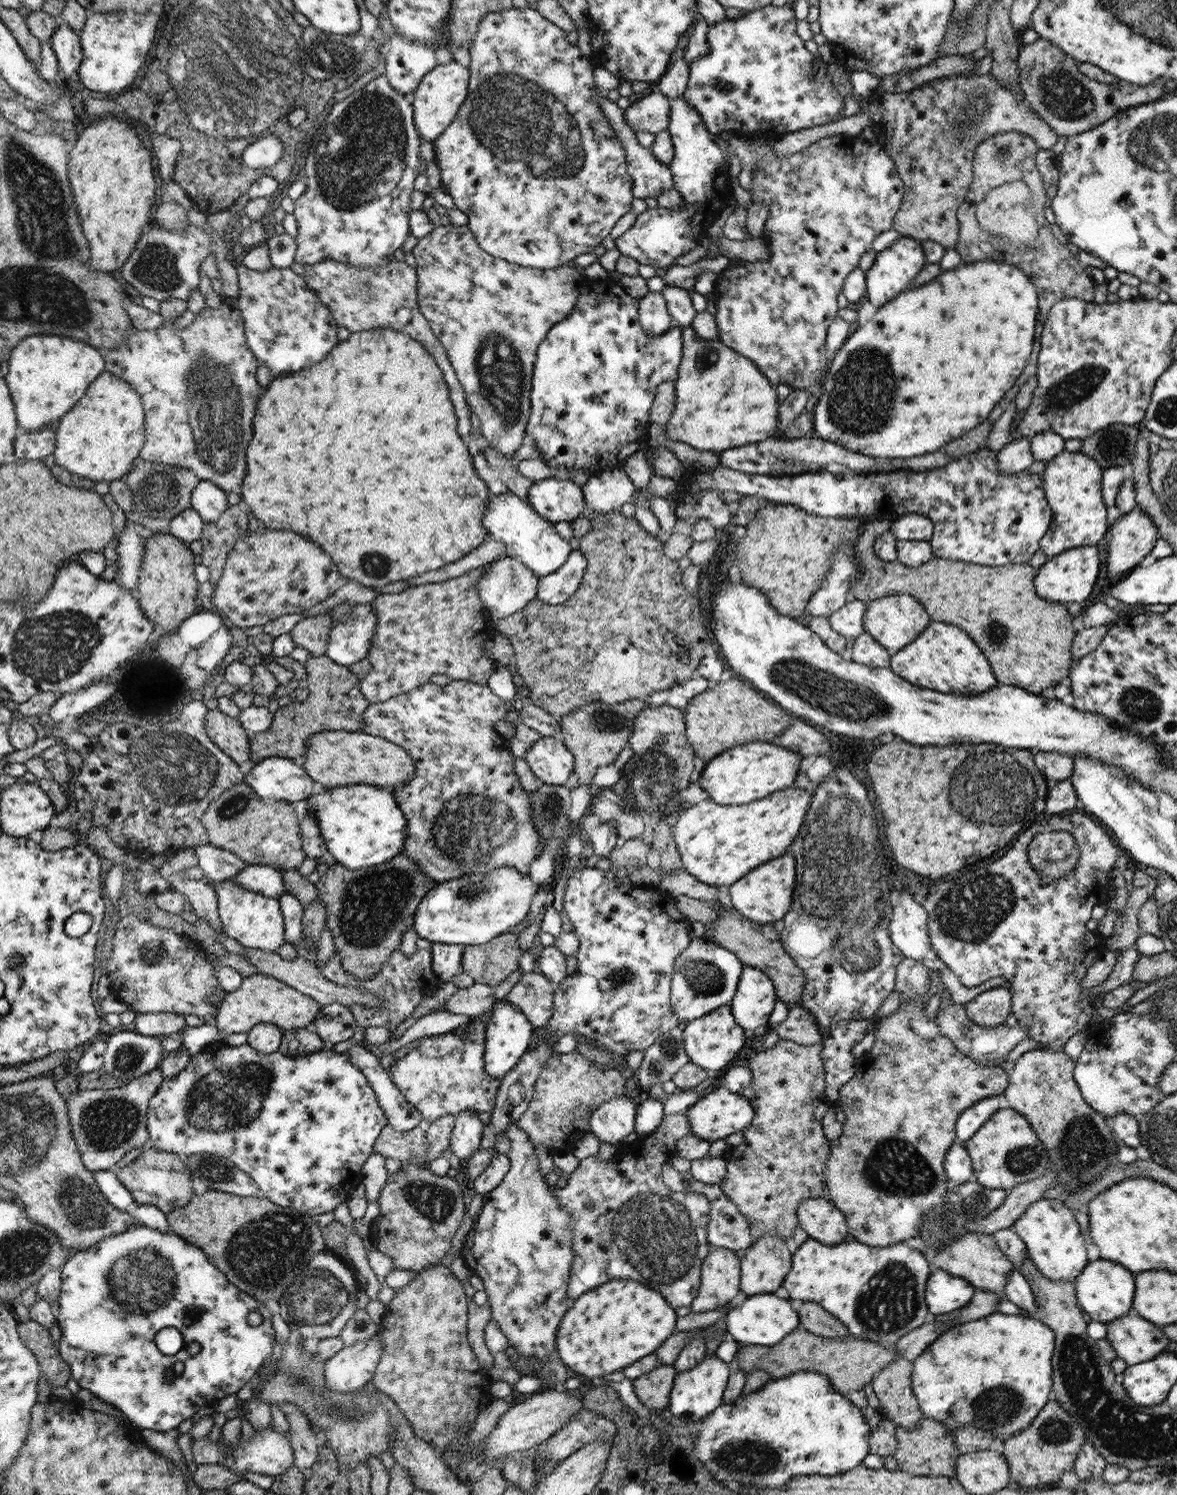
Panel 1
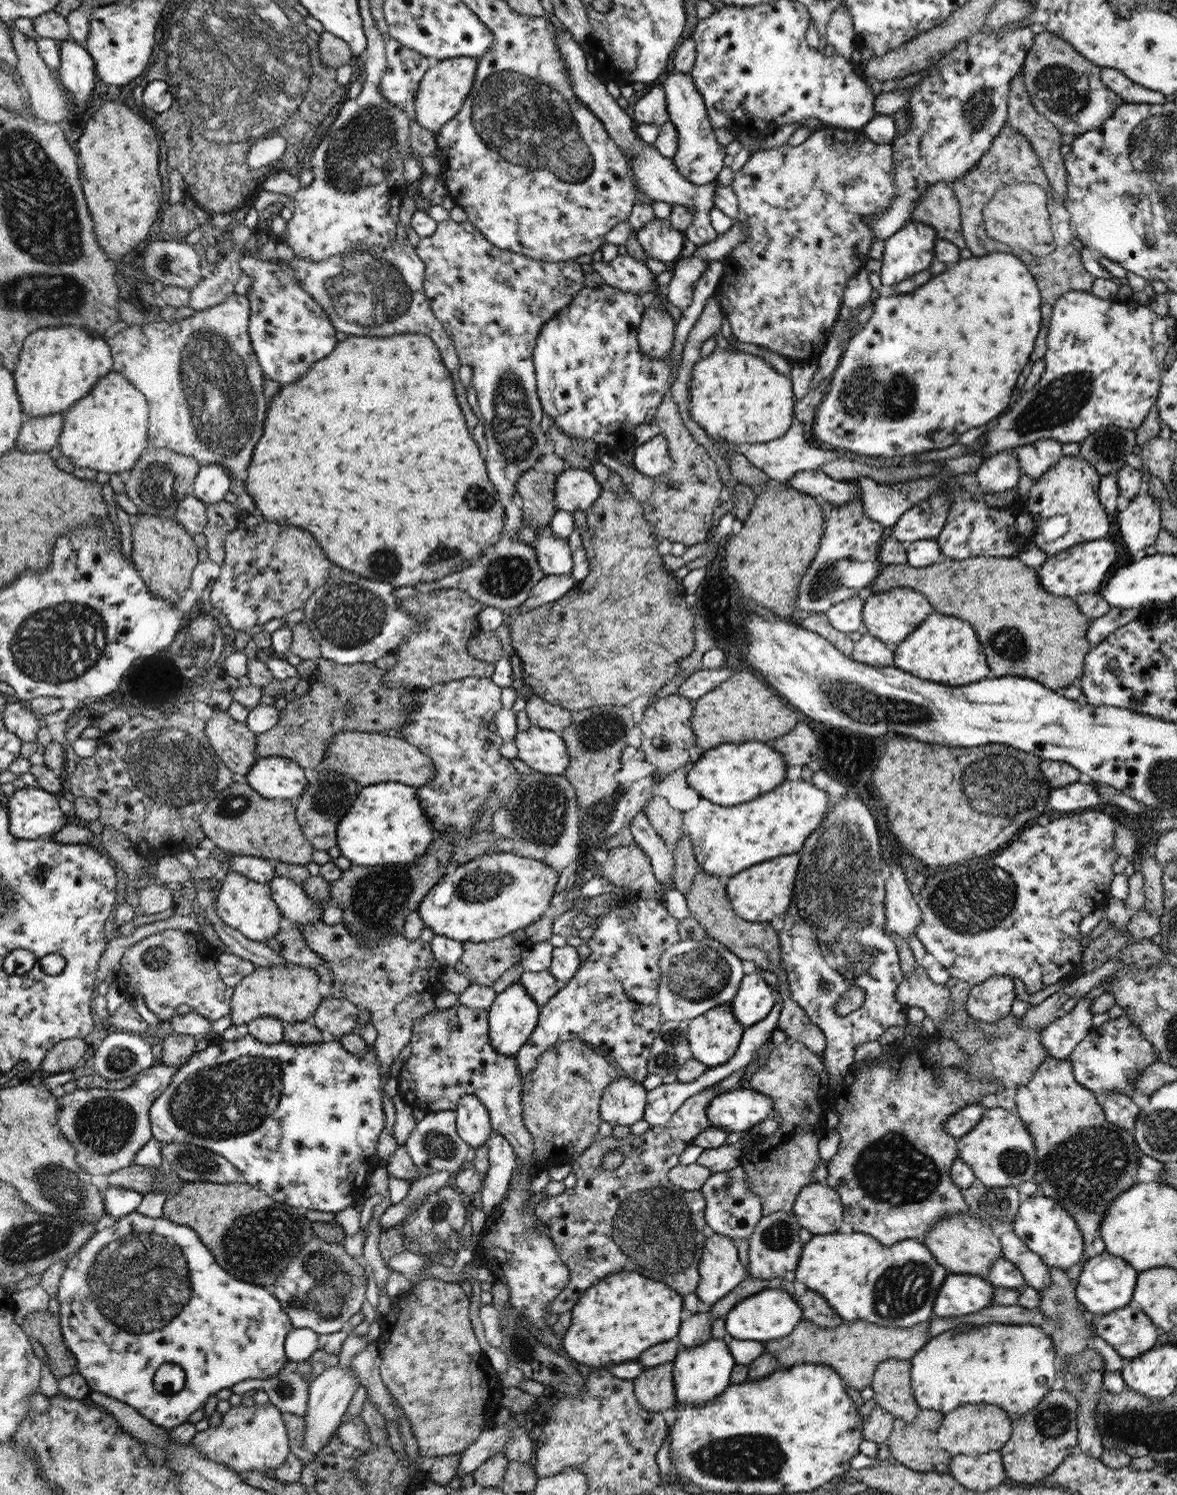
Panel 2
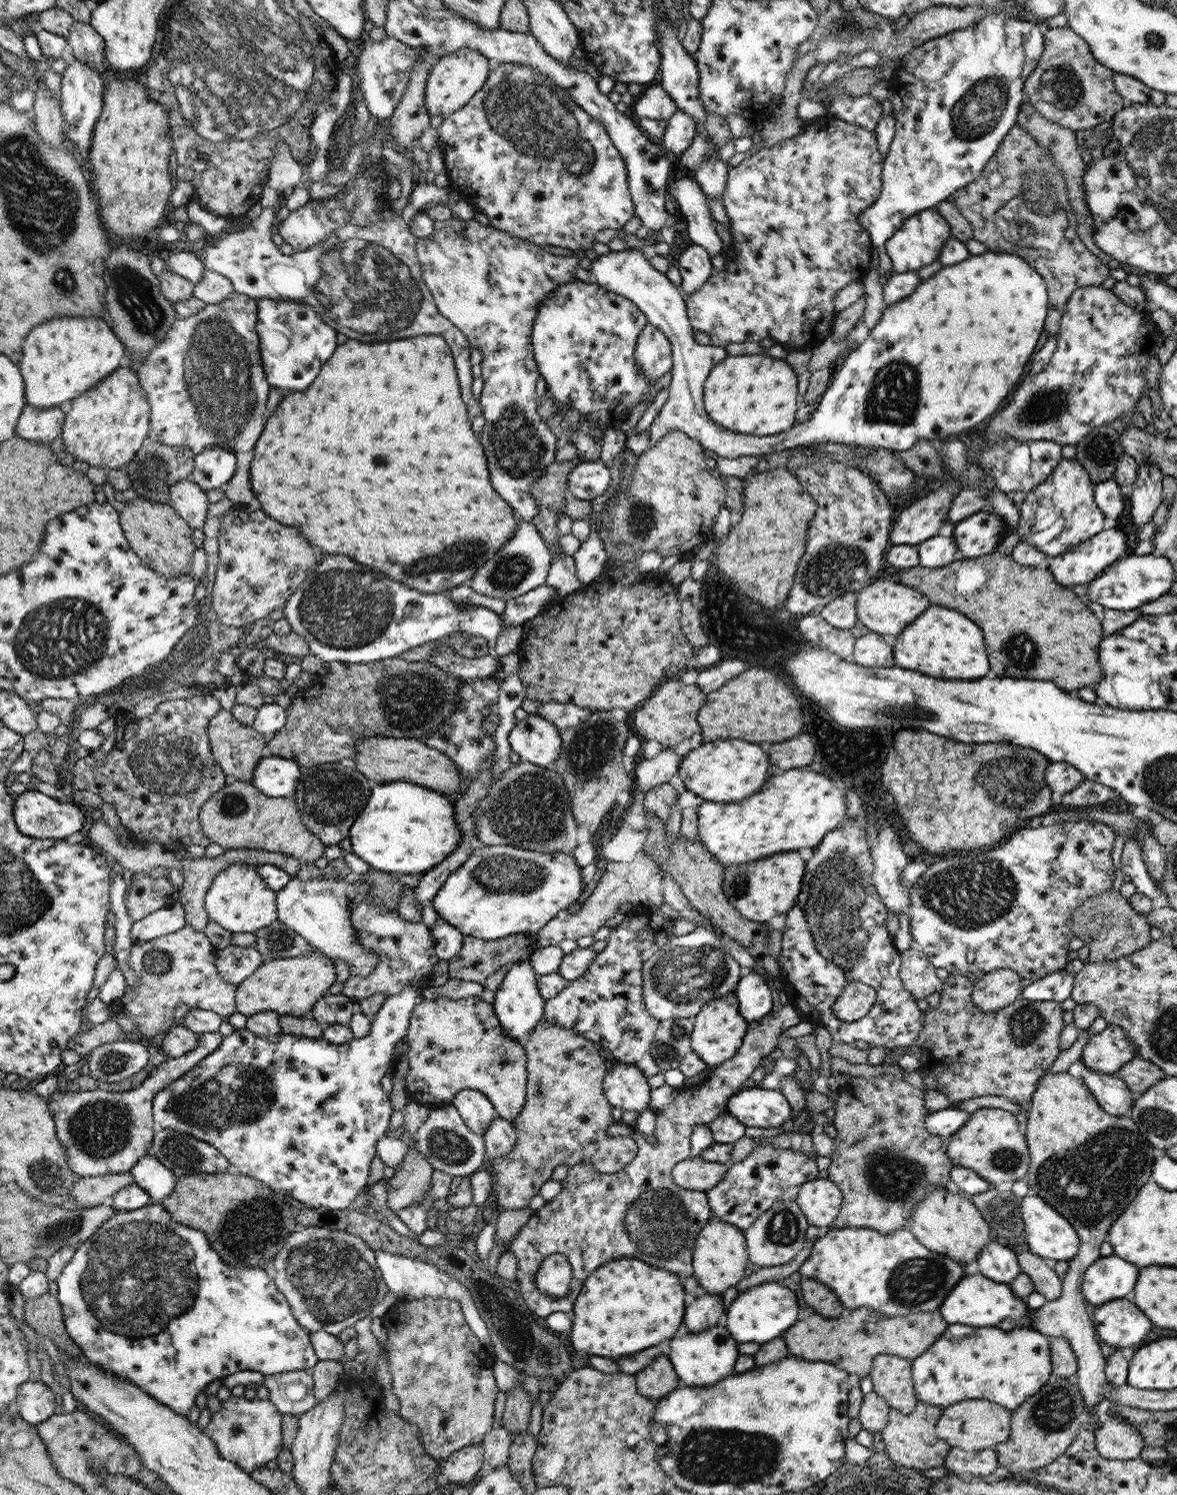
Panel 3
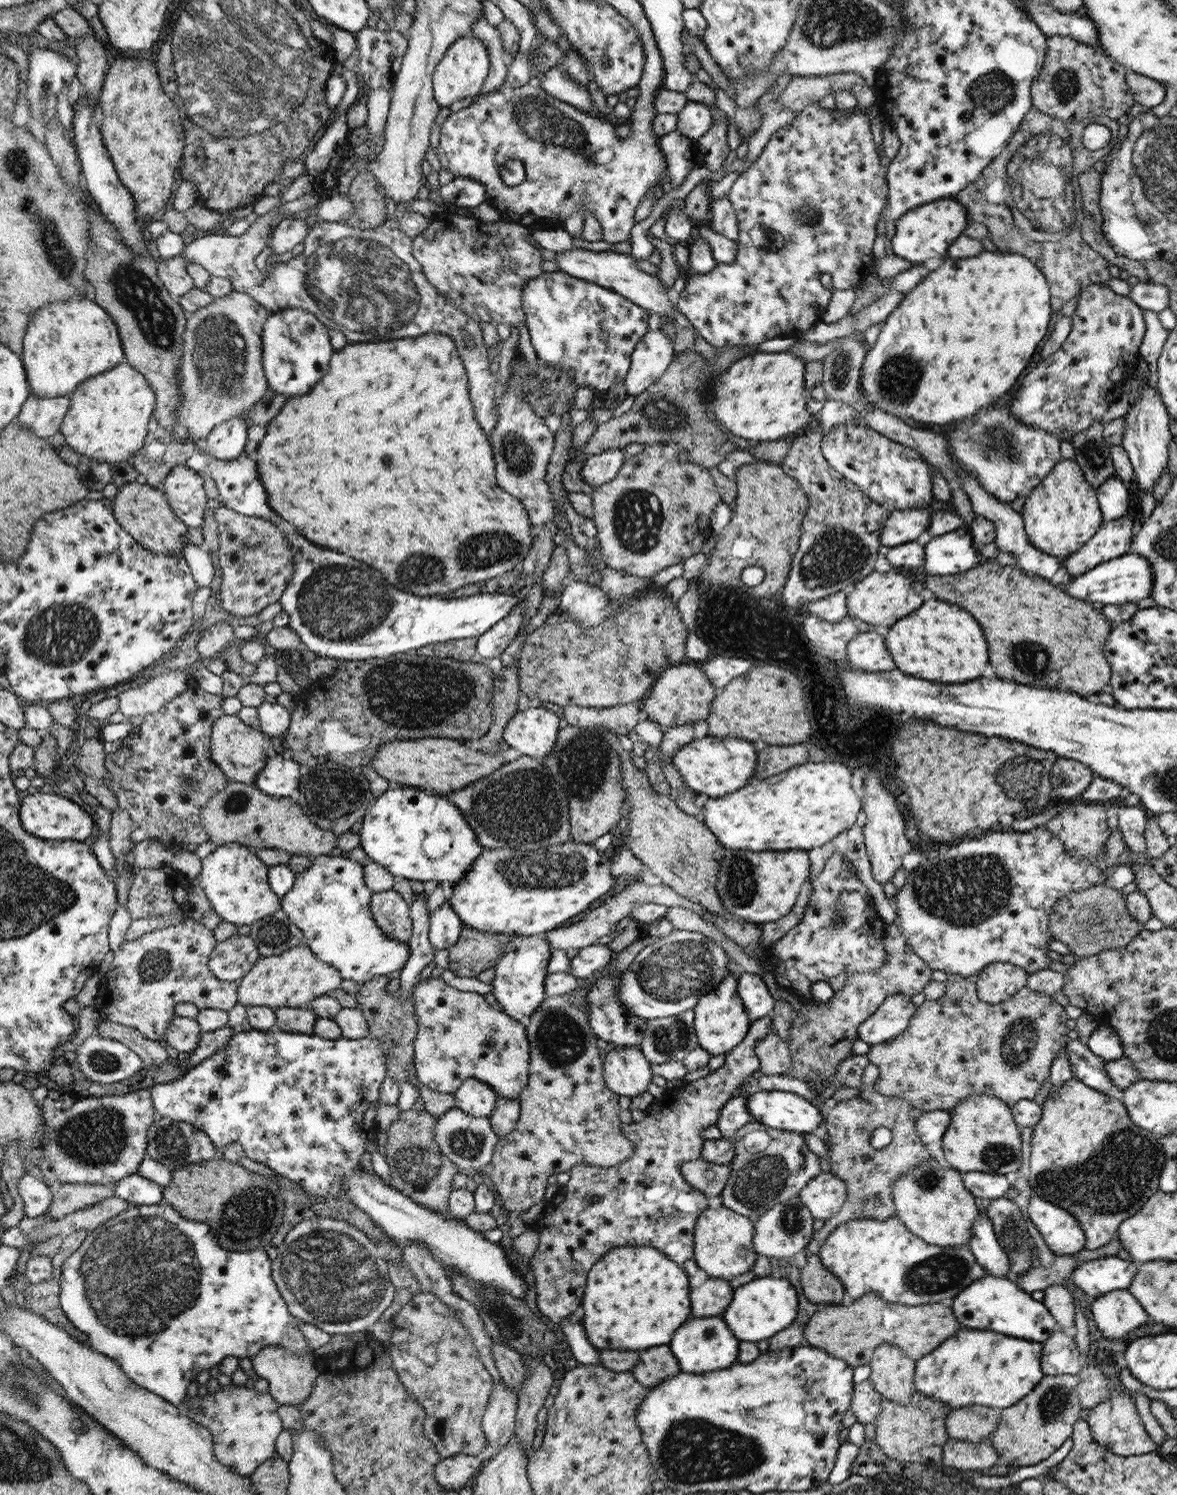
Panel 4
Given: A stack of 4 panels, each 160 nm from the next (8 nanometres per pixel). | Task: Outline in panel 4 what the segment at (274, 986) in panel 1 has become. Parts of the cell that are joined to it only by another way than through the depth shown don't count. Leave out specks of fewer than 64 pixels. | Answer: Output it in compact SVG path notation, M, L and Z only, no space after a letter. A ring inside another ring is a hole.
M306 942L283 952L261 957L240 980L238 1002L246 1008L250 1006L308 1007L311 1000L328 994L330 990L340 988L343 977L339 969L334 968L308 948Z

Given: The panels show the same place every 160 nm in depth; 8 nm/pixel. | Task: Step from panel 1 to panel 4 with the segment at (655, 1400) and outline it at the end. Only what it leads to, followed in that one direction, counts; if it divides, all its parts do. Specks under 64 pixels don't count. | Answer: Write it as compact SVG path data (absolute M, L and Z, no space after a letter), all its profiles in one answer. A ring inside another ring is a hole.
M668 1344L646 1348L639 1353L639 1361L631 1374L650 1390L680 1372L679 1361Z

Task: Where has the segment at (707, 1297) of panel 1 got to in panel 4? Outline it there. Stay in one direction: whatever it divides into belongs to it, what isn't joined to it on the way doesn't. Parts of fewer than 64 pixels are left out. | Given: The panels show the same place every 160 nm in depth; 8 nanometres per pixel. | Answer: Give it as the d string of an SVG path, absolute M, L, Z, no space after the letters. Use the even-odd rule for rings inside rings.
M724 1205L716 1209L707 1207L699 1216L695 1226L693 1259L708 1277L730 1282L753 1270L756 1262L754 1238L754 1223L750 1224L750 1220L746 1216L742 1216Z

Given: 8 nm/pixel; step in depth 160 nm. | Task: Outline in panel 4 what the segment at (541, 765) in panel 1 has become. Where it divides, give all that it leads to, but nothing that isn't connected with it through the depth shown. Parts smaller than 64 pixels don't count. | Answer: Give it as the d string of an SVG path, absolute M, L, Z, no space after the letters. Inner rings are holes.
M532 706L518 710L503 730L503 740L526 756L545 758L554 751L563 721L553 711Z

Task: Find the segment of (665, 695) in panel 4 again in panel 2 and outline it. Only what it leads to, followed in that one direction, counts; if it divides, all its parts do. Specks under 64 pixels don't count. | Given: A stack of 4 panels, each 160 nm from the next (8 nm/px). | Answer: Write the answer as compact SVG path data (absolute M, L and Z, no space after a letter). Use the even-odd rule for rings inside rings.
M670 694L662 698L656 697L642 714L642 721L637 726L642 731L641 746L646 762L654 766L654 775L665 779L678 770L685 770L691 760L689 750L697 742L691 728L694 716L694 702L686 696Z

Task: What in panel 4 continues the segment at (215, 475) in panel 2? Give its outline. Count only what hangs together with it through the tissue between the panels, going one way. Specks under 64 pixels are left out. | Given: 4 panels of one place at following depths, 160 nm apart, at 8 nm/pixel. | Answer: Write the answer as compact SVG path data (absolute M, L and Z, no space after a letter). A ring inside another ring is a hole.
M250 411L242 417L236 417L219 424L203 441L203 449L218 460L234 460L245 452L246 423L250 419Z

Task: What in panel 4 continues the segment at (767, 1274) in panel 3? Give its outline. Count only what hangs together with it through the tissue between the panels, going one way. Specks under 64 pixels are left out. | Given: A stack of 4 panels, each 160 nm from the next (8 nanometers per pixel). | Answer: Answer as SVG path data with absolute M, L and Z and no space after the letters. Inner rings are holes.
M872 1086L865 1087L855 1097L840 1101L828 1110L826 1120L831 1147L829 1148L829 1170L847 1183L847 1202L835 1214L825 1221L814 1240L808 1244L806 1257L819 1252L818 1243L831 1235L842 1223L860 1218L886 1220L896 1215L893 1199L893 1184L925 1160L933 1158L929 1145L924 1144L916 1132L917 1118L910 1114L913 1104L904 1097L891 1097L880 1094ZM876 1128L888 1128L892 1132L892 1141L882 1149L870 1145L870 1138Z

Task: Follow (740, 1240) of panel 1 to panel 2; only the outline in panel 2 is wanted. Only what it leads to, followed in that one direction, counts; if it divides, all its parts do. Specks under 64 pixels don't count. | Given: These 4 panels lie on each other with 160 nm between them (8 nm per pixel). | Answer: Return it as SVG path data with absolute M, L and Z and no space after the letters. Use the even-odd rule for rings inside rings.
M744 1165L724 1172L712 1173L699 1191L703 1192L706 1200L707 1224L715 1234L731 1237L733 1240L737 1238L750 1240L759 1220L763 1218L763 1203L759 1196L751 1191L750 1176L747 1176Z

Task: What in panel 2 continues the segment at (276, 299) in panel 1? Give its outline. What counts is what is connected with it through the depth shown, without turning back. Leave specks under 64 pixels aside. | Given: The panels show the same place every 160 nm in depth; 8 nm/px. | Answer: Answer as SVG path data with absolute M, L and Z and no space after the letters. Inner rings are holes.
M246 255L240 259L239 265L244 273L251 274L252 278L255 278L255 286L246 295L250 298L251 304L250 334L255 355L259 356L264 372L268 373L268 380L275 380L282 384L292 382L292 380L296 380L296 376L300 378L300 376L306 375L308 370L318 363L318 360L326 358L328 354L335 351L335 325L324 314L323 306L298 284L294 272L286 263L262 261L252 255Z

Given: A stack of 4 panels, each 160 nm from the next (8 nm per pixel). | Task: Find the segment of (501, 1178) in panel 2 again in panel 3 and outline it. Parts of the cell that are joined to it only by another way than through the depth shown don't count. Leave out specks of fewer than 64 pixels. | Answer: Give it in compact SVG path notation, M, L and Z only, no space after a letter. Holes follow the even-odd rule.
M497 1116L487 1131L483 1134L487 1157L498 1158L510 1152L518 1142L518 1132L514 1123Z

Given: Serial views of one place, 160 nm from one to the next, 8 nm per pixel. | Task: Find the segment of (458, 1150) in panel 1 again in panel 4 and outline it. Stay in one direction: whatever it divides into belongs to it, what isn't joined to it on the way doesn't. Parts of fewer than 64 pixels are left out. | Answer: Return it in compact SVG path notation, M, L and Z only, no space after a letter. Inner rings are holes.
M477 1078L464 1080L453 1097L455 1106L470 1116L492 1116L500 1100L490 1084Z

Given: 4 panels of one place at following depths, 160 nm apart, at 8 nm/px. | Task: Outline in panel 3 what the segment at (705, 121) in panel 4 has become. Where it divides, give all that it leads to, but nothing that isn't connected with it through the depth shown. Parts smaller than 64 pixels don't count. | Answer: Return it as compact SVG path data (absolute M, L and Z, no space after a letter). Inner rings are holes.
M678 111L667 120L664 134L658 142L664 150L680 155L693 143L696 133L695 120L685 112Z

